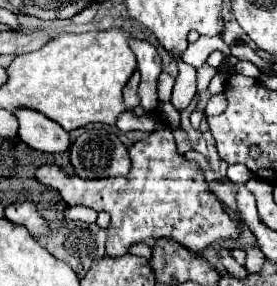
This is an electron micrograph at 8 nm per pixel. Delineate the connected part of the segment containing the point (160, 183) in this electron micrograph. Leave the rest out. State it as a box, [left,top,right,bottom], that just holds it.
[35,109,239,257]

